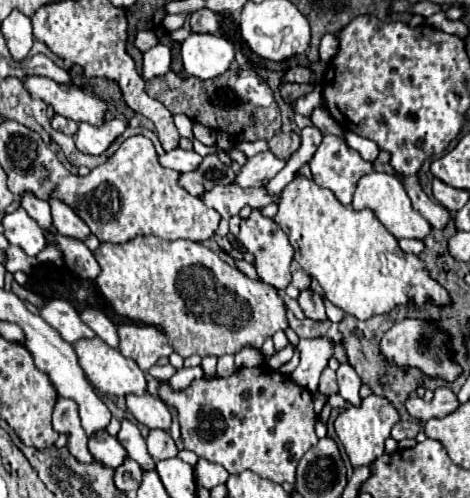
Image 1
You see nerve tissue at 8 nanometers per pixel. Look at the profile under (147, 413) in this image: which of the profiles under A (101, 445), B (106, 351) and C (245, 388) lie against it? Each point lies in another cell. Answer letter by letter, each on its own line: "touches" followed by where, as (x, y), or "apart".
A: apart
B: touches (135, 394)
C: touches (164, 402)

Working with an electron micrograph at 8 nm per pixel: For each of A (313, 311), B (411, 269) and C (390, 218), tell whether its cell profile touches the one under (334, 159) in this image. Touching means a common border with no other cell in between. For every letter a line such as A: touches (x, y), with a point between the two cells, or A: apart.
A: apart
B: touches (331, 192)
C: touches (357, 183)

